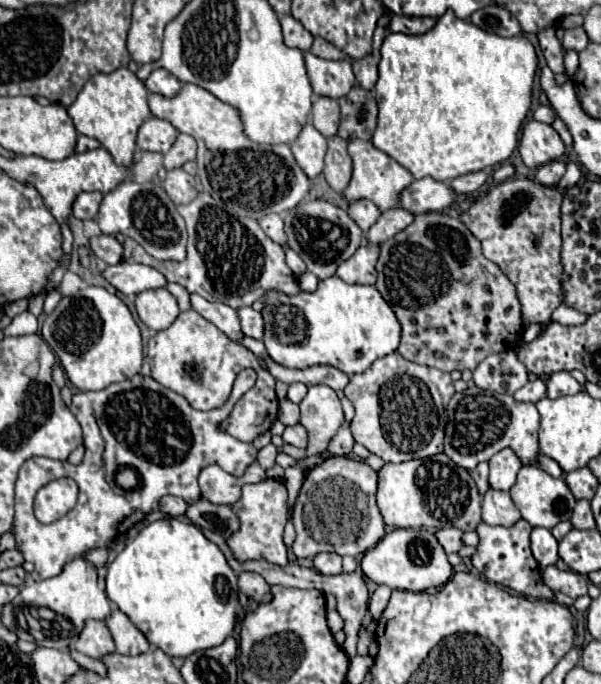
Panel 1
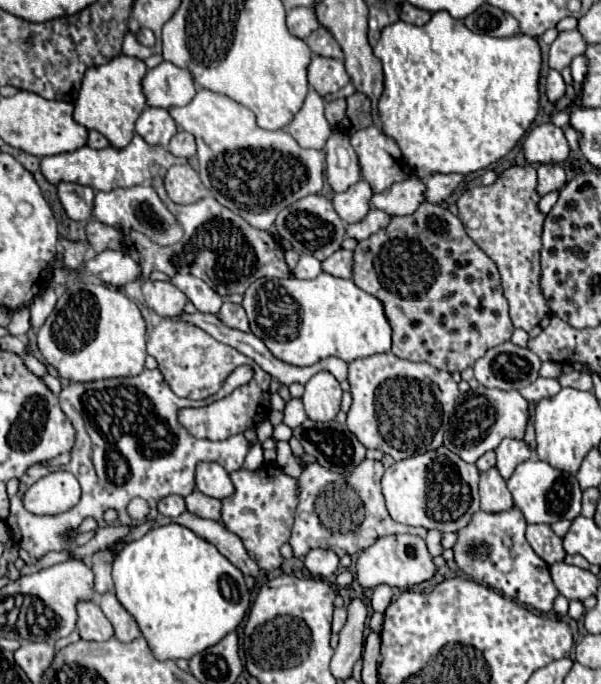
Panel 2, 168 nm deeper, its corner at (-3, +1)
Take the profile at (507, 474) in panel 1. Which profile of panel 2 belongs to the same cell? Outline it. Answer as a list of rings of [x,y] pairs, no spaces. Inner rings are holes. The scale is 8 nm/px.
[[[505,438],[497,446],[495,452],[497,452],[497,468],[505,480],[507,480],[507,476],[511,476],[511,472],[517,468],[517,464],[521,464],[533,456],[533,450],[527,446],[527,442],[517,440],[517,438]]]

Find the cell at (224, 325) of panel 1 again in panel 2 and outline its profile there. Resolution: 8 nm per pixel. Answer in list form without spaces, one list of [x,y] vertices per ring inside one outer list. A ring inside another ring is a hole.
[[[175,274],[171,276],[171,282],[181,292],[185,292],[185,296],[195,304],[199,312],[209,312],[209,314],[219,312],[219,304],[223,304],[223,298],[213,288],[209,288],[203,280],[189,274]]]

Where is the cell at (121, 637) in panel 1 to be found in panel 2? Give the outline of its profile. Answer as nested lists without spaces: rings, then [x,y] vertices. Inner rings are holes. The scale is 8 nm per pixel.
[[[105,592],[105,594],[101,594],[99,606],[101,606],[103,614],[107,616],[107,620],[113,624],[115,636],[117,636],[119,640],[127,642],[127,640],[135,640],[135,636],[141,636],[135,618],[121,606],[121,602],[119,602],[117,596],[115,596],[115,592]]]

